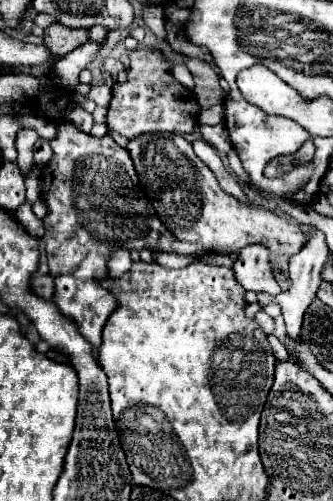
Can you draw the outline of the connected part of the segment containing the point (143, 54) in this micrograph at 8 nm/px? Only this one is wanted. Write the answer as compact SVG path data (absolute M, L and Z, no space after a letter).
M136 48L130 54L130 70L128 70L128 80L124 84L112 86L112 102L110 102L110 122L106 120L108 128L118 132L120 136L126 136L128 139L142 134L154 133L179 133L188 134L195 130L198 123L200 106L196 102L196 96L192 90L184 88L174 76L170 74L170 62L166 62L160 54L156 54L152 48Z

